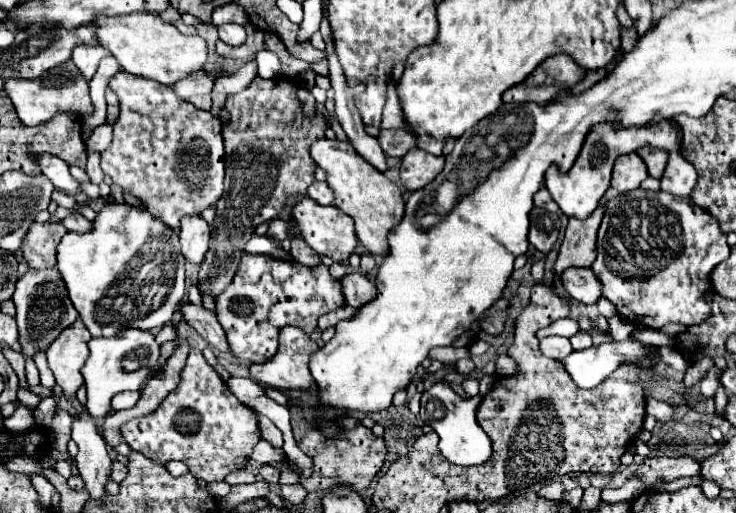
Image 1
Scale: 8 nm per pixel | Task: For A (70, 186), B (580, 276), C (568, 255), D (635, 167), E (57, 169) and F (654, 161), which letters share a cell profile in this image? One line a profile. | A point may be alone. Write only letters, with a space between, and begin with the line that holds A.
A E
B
C
D
F

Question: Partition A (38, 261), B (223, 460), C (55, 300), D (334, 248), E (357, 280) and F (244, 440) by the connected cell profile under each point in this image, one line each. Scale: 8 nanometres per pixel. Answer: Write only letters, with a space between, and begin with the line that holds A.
A
B F
C
D
E

